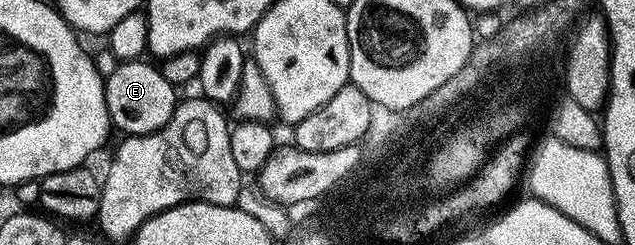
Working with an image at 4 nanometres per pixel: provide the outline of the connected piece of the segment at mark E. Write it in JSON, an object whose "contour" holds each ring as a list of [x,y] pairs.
{"contour":[[[145,60],[121,62],[105,78],[106,102],[113,128],[126,137],[147,137],[166,129],[180,104],[179,90],[162,74],[161,68],[145,65]]]}

